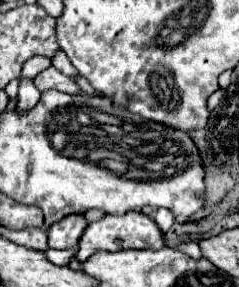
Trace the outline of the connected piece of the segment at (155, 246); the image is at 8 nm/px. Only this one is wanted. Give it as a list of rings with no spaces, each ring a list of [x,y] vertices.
[[[128,212],[124,216],[110,216],[106,214],[102,220],[88,224],[84,236],[80,238],[80,252],[78,252],[78,262],[86,262],[92,254],[104,250],[104,252],[118,252],[118,250],[160,250],[164,248],[164,236],[158,232],[156,222],[150,216],[144,216],[140,212]]]

